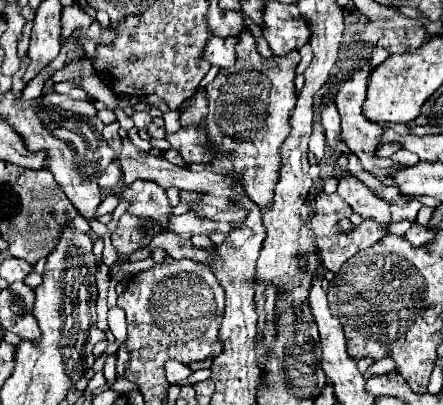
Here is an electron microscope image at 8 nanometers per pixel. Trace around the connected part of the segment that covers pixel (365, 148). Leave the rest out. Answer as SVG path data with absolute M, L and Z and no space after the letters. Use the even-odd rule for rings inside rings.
M365 67L365 69L359 71L357 75L353 75L347 83L343 83L343 85L339 87L339 91L337 91L335 103L337 103L339 115L341 115L341 125L343 125L341 137L343 137L345 145L359 157L359 161L361 161L361 165L363 165L363 169L365 169L367 173L371 173L373 177L377 177L383 185L387 185L387 187L393 185L393 187L395 187L395 181L391 179L391 175L393 175L395 171L403 169L405 165L403 165L403 163L397 163L397 161L393 161L393 159L379 159L379 157L375 155L377 145L379 145L379 137L381 137L381 127L379 127L377 123L369 123L369 121L363 117L363 113L361 113L361 105L363 105L363 101L365 101L367 79L369 79L369 69Z

